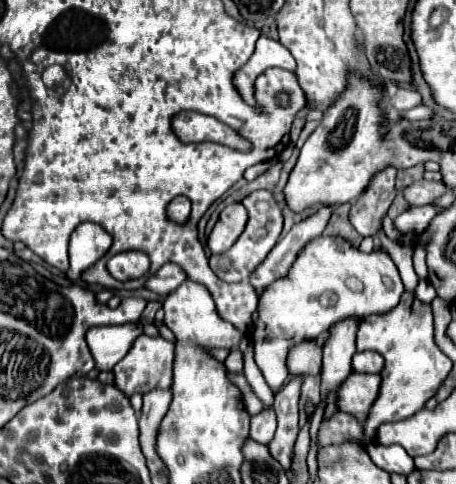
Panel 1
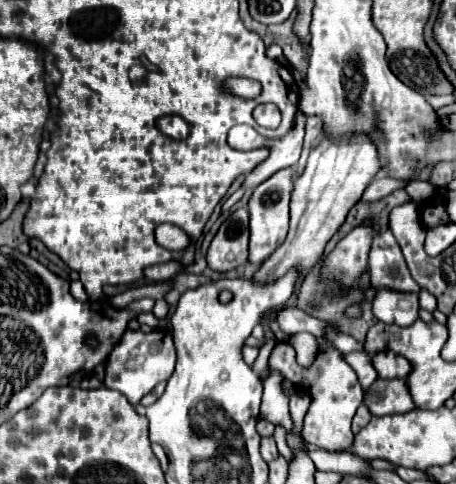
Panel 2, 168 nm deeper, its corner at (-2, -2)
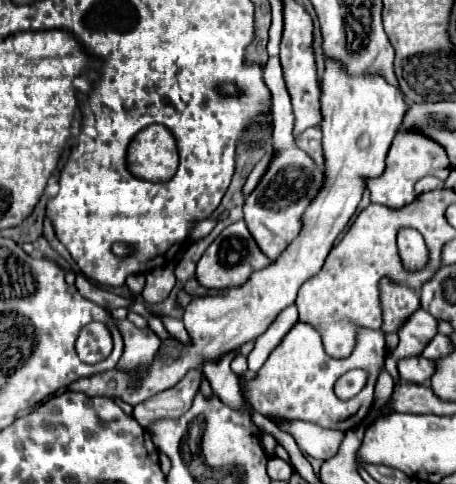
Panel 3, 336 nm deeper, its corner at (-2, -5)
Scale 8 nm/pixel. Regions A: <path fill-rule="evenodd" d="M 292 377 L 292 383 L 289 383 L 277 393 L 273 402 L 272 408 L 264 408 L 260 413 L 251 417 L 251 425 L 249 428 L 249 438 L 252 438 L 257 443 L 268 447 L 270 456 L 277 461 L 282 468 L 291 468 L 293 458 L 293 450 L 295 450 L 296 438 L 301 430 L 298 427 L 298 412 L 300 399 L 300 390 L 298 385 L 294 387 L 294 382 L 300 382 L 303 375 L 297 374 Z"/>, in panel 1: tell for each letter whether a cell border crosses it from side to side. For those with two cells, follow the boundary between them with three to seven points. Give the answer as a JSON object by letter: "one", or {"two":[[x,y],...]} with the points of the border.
{"A":{"two":[[273,407],[276,417],[276,428],[267,446]]}}

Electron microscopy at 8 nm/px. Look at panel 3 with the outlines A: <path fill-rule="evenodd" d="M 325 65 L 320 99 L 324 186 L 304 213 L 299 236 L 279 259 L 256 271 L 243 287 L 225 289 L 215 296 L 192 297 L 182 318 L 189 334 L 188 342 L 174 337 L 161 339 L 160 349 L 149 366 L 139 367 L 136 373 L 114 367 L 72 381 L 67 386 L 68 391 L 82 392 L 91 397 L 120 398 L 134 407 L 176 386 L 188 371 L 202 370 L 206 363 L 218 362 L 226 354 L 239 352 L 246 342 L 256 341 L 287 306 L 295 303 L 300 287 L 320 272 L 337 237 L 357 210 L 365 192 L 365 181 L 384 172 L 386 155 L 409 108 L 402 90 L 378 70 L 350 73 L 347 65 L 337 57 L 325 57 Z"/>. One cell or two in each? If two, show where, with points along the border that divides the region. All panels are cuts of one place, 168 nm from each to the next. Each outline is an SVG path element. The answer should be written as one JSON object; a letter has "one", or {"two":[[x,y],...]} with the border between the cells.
{"A":"one"}

